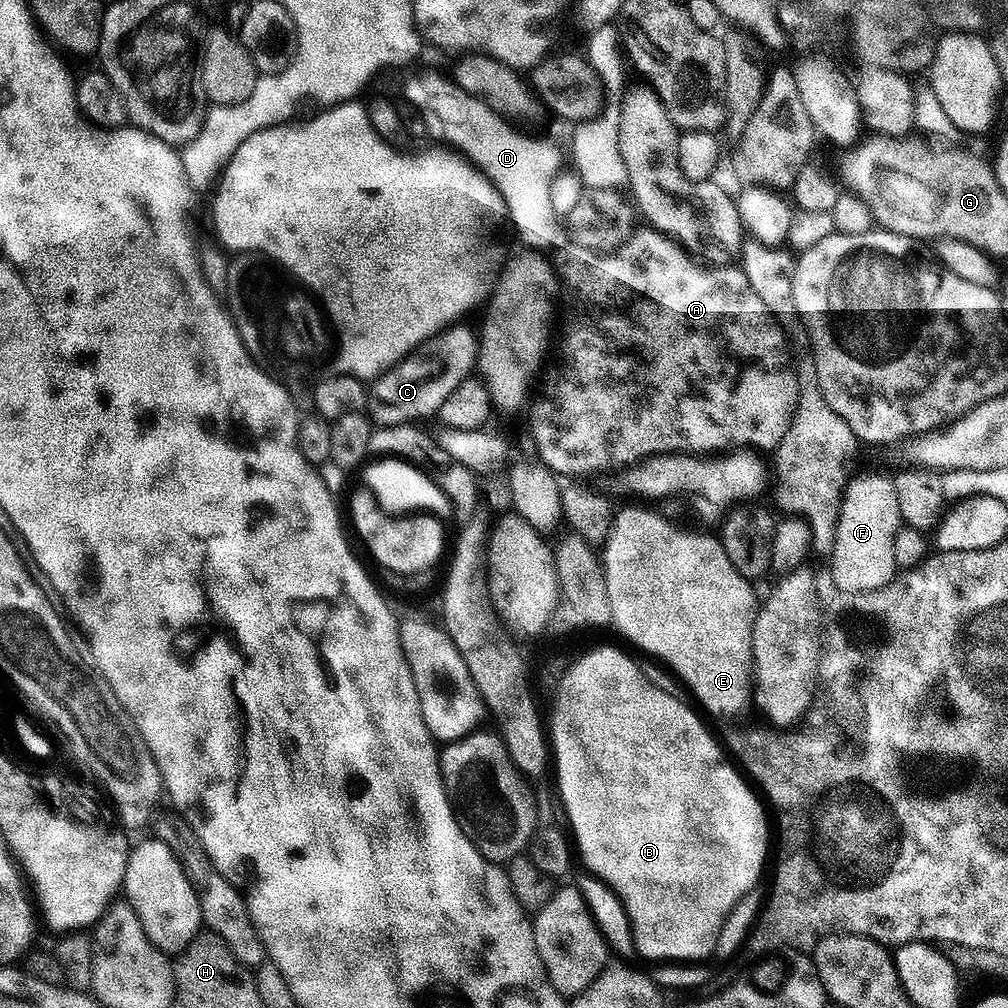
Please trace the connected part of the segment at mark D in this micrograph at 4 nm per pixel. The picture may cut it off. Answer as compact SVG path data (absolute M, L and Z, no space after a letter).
M420 72L402 84L402 92L403 88L404 100L420 113L431 139L441 140L444 143L441 145L459 153L496 187L498 194L502 194L508 220L511 227L512 224L516 227L522 245L532 250L565 247L560 235L566 231L566 224L550 202L550 188L562 170L560 148L554 141L519 132L485 100L466 94L466 90L445 75Z

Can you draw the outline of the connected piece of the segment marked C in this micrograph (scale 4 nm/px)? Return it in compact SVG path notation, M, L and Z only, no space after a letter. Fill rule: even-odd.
M464 322L443 328L437 336L418 345L409 356L371 381L370 396L375 401L370 408L371 419L383 426L420 422L423 421L423 416L435 417L442 402L446 402L446 398L450 398L450 394L458 390L458 386L467 376L473 375L479 352L477 333L472 333ZM376 400L380 404L376 404Z

